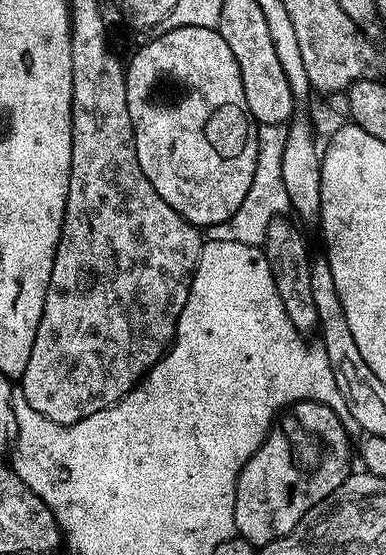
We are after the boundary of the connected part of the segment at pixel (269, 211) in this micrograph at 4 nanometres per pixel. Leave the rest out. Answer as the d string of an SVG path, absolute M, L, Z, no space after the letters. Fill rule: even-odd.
M264 124L257 129L258 160L254 168L254 180L250 184L250 192L246 192L246 200L242 200L238 212L234 212L230 220L220 222L217 226L207 227L207 241L234 240L238 244L251 246L260 246L263 243L272 221L281 217L283 210L280 209L289 205L286 184L282 184L282 152L286 152L287 135L288 126L284 124Z

